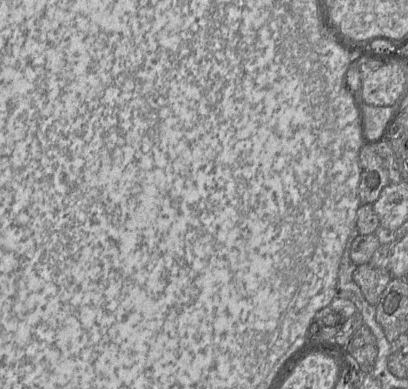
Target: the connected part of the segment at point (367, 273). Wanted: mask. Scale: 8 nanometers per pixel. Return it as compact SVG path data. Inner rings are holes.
M369 264L356 266L353 280L360 288L365 300L376 306L382 292L392 280L387 269L373 268Z

